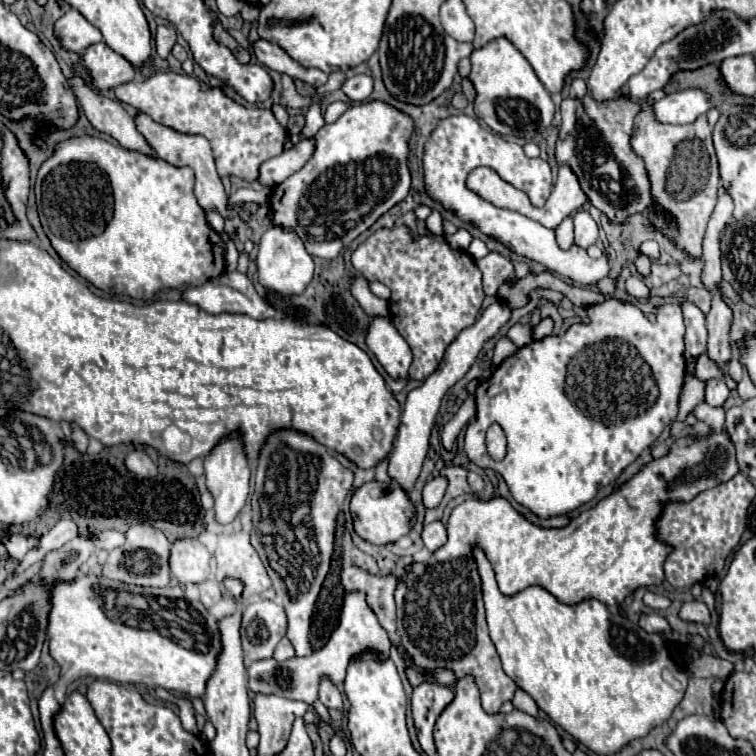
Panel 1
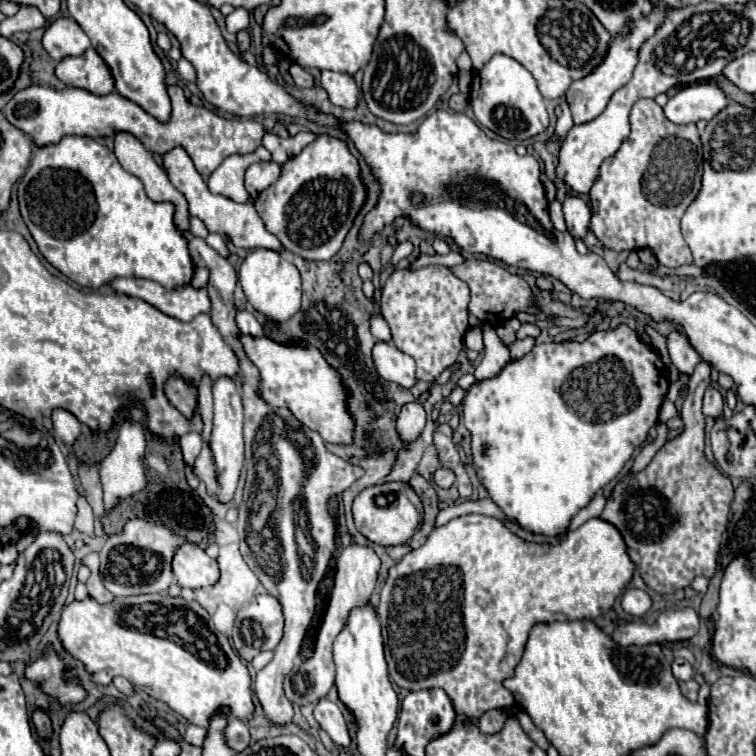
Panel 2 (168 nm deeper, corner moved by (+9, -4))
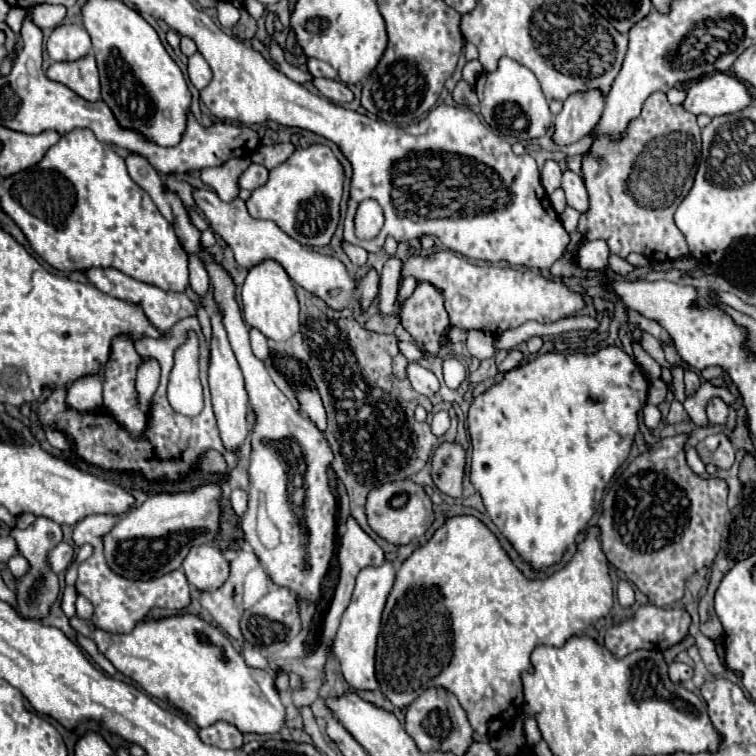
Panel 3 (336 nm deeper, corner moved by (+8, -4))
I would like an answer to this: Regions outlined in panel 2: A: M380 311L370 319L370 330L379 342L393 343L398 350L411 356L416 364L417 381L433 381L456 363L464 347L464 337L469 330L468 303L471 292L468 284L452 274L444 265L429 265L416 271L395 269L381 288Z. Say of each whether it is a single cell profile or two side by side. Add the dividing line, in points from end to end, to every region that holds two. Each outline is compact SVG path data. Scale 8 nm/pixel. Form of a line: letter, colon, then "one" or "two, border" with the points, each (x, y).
A: two, border (380, 311), (380, 315), (389, 325), (393, 342)

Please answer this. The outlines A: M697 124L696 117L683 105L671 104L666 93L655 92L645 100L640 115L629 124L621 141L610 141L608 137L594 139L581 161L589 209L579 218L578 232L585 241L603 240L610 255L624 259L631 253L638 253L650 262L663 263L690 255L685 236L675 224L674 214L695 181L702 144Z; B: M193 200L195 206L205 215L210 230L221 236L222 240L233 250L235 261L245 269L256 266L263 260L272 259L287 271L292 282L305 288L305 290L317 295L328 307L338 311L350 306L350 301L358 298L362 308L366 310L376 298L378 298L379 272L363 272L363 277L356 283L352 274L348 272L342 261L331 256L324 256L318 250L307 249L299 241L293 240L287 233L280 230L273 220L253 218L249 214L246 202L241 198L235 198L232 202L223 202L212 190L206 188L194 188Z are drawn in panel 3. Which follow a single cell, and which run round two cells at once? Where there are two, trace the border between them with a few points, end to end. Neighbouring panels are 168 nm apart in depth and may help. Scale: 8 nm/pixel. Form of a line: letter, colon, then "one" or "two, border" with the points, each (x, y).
A: one
B: one

